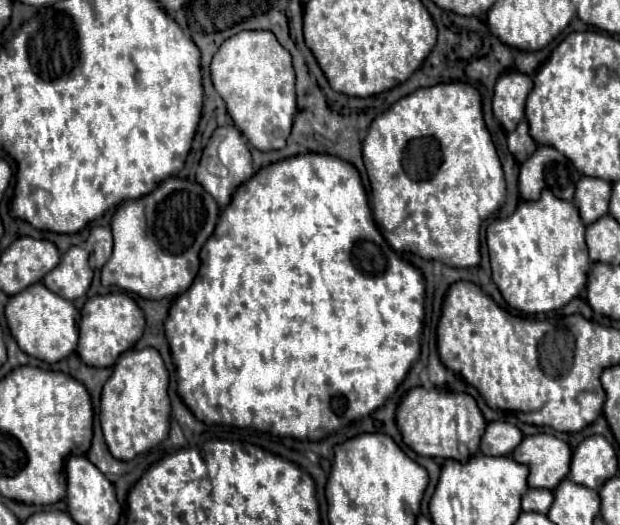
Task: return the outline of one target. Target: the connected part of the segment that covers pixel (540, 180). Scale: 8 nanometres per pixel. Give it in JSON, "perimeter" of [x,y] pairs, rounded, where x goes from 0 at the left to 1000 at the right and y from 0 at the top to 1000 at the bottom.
{"perimeter":[[[866,280],[866,288],[840,314],[837,364],[847,383],[866,383],[876,360],[895,368],[895,375],[921,383],[927,352],[937,330],[924,318],[911,295],[892,280]]]}

